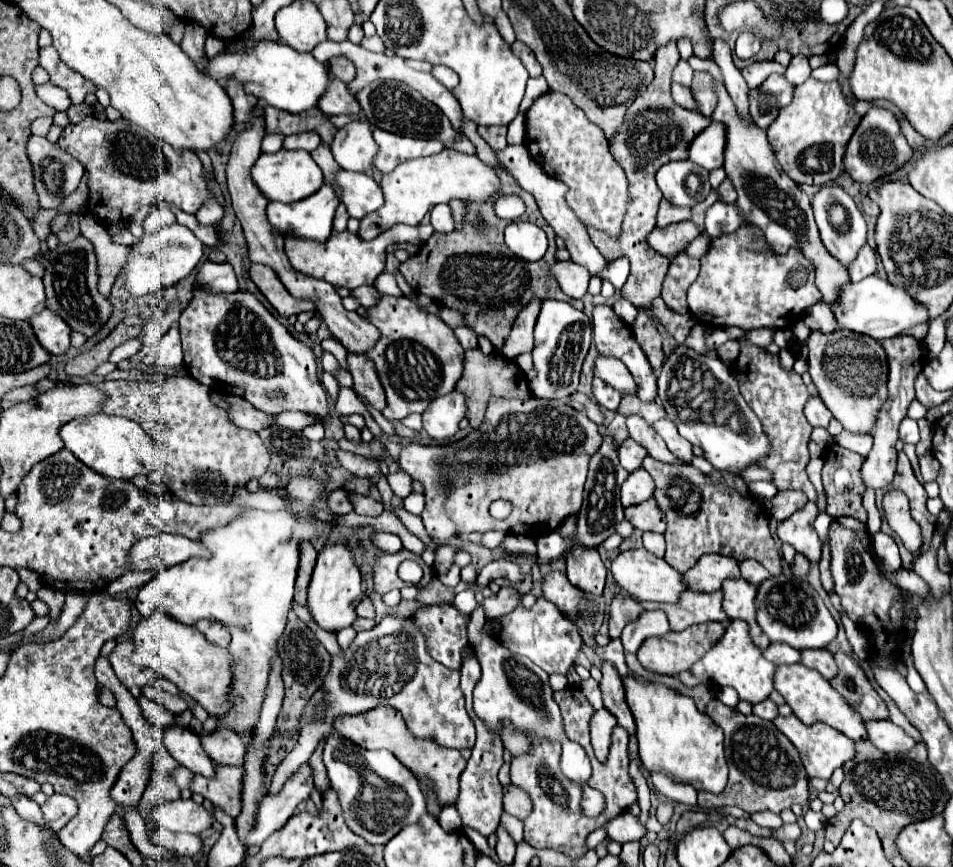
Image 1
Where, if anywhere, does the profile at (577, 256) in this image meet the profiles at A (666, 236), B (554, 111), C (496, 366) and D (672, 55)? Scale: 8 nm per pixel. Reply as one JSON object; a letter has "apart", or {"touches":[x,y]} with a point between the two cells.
{"A":"apart","B":{"touches":[560,181]},"C":"apart","D":{"touches":[595,246]}}

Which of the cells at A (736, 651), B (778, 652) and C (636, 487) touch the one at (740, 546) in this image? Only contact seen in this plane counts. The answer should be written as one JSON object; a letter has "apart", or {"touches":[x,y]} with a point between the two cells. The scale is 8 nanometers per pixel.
{"A":"apart","B":"apart","C":{"touches":[651,478]}}

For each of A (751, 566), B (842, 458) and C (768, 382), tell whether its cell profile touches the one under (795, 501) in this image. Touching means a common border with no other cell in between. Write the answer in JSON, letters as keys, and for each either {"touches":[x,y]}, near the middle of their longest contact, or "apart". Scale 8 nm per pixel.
{"A":"apart","B":"apart","C":{"touches":[796,489]}}

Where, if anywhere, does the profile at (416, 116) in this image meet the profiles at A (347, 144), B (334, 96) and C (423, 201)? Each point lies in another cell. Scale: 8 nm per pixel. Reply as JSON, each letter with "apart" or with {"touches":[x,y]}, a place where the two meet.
{"A":{"touches":[368,121]},"B":{"touches":[358,102]},"C":{"touches":[459,151]}}

